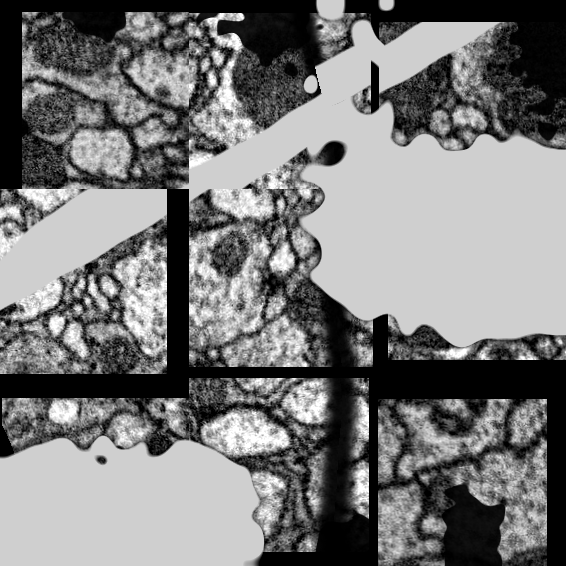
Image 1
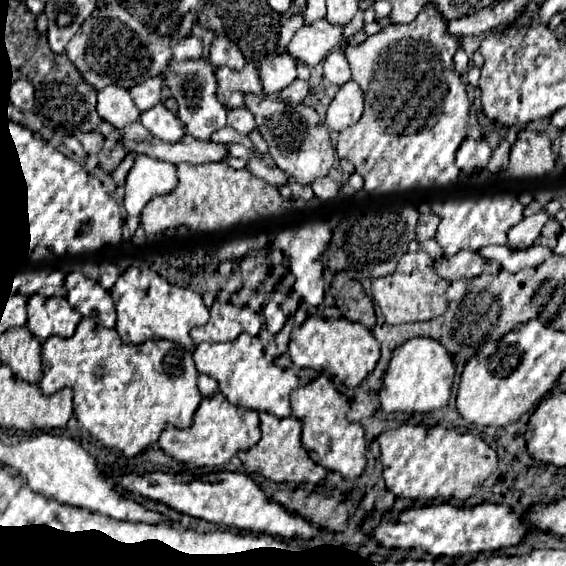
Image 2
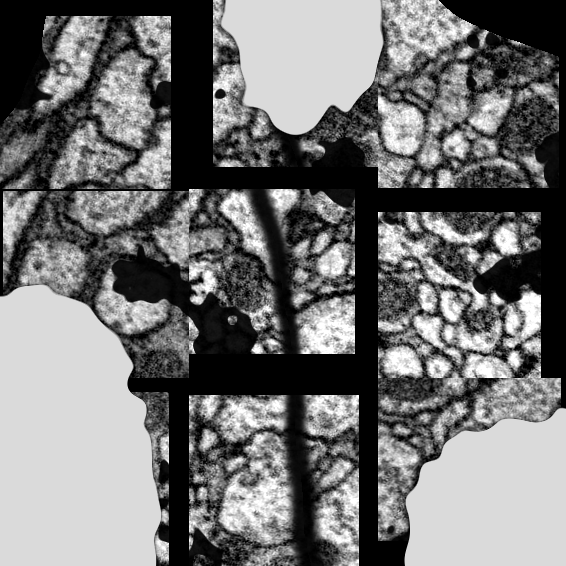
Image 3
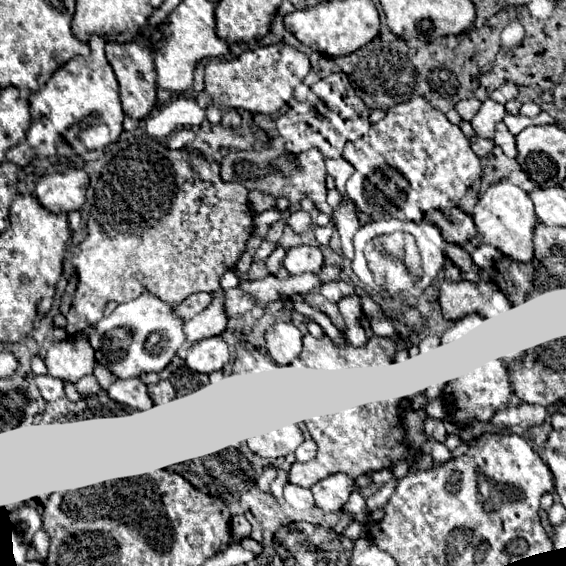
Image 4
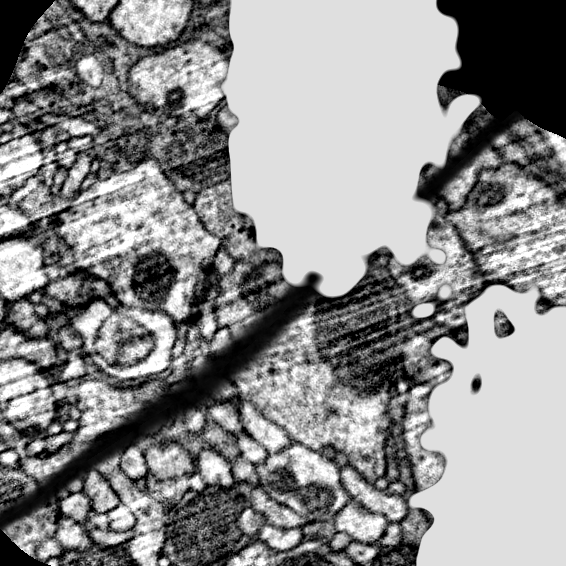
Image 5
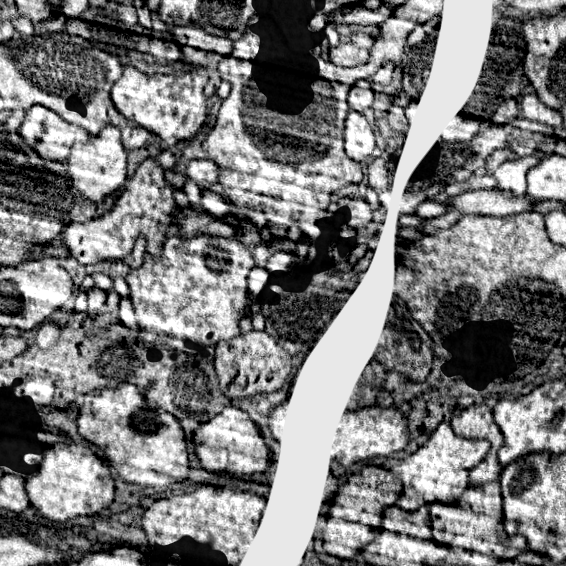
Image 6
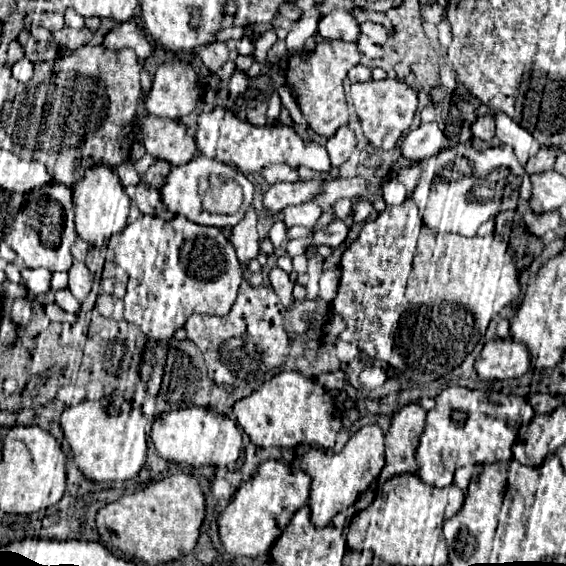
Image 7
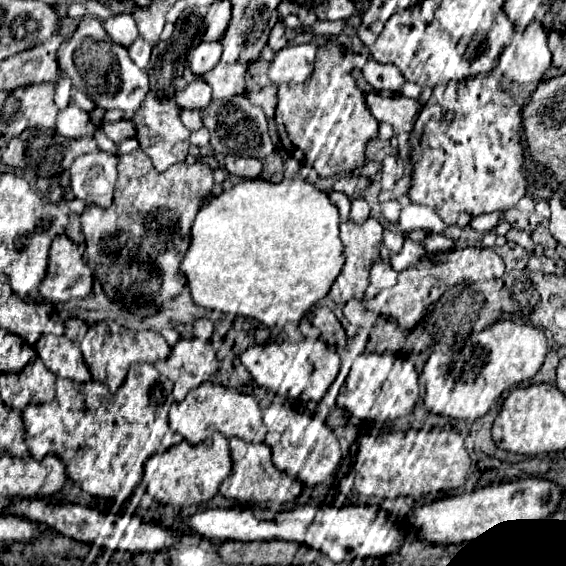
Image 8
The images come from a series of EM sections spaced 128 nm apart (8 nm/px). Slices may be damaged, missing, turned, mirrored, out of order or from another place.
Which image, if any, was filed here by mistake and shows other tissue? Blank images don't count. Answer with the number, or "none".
none

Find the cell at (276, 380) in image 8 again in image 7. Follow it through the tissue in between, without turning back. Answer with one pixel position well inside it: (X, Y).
(287, 410)

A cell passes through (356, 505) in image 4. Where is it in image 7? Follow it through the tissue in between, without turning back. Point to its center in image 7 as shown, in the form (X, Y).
(302, 28)

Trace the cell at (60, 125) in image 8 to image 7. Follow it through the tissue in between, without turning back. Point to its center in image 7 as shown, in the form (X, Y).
(460, 188)

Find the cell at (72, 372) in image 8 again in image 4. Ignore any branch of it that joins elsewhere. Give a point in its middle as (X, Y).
(8, 123)

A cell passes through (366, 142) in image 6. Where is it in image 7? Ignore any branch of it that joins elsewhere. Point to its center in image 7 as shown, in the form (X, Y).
(339, 146)

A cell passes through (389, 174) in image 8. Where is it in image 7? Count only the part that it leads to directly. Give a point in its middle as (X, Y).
(176, 268)

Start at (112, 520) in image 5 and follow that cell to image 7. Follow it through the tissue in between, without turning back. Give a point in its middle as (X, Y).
(376, 34)

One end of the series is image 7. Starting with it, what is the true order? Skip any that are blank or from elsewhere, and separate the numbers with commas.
7, 4, 5, 1, 6, 2, 3, 8

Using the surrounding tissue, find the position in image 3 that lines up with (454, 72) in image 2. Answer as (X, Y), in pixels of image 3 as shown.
(402, 418)

